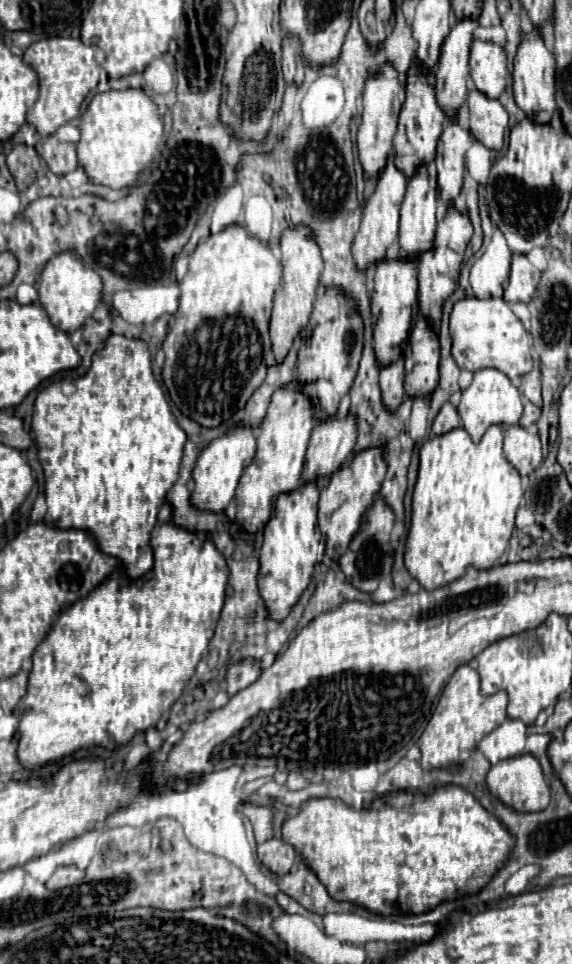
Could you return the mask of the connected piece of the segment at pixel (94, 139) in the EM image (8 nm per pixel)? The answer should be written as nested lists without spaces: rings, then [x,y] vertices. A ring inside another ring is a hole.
[[[126,89],[126,91],[106,91],[94,95],[90,101],[86,113],[80,117],[80,141],[76,145],[78,151],[78,163],[86,171],[86,175],[96,185],[106,185],[110,189],[124,189],[130,187],[138,173],[152,163],[152,159],[158,153],[158,145],[162,139],[162,119],[156,113],[154,101],[142,91],[142,89]]]

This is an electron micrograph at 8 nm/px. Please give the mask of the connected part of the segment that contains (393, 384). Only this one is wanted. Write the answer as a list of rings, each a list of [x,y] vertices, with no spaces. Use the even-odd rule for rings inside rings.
[[[404,359],[380,369],[380,391],[388,409],[396,409],[404,401]]]

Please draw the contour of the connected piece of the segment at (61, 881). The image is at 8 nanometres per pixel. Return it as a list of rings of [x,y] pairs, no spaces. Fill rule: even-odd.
[[[68,865],[68,867],[60,867],[60,869],[56,869],[54,875],[48,879],[46,887],[48,887],[50,891],[58,891],[58,889],[72,887],[72,885],[80,883],[82,877],[84,877],[84,871],[80,871],[78,867],[72,867],[72,865]]]

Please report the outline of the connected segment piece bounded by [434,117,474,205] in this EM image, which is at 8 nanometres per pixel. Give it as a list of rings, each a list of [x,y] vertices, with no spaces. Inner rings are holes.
[[[448,117],[442,137],[438,141],[438,155],[436,155],[436,167],[438,167],[438,189],[440,199],[446,205],[452,205],[454,199],[460,195],[464,185],[464,155],[468,151],[468,145],[472,145],[474,137],[470,131],[462,129],[456,119]]]

